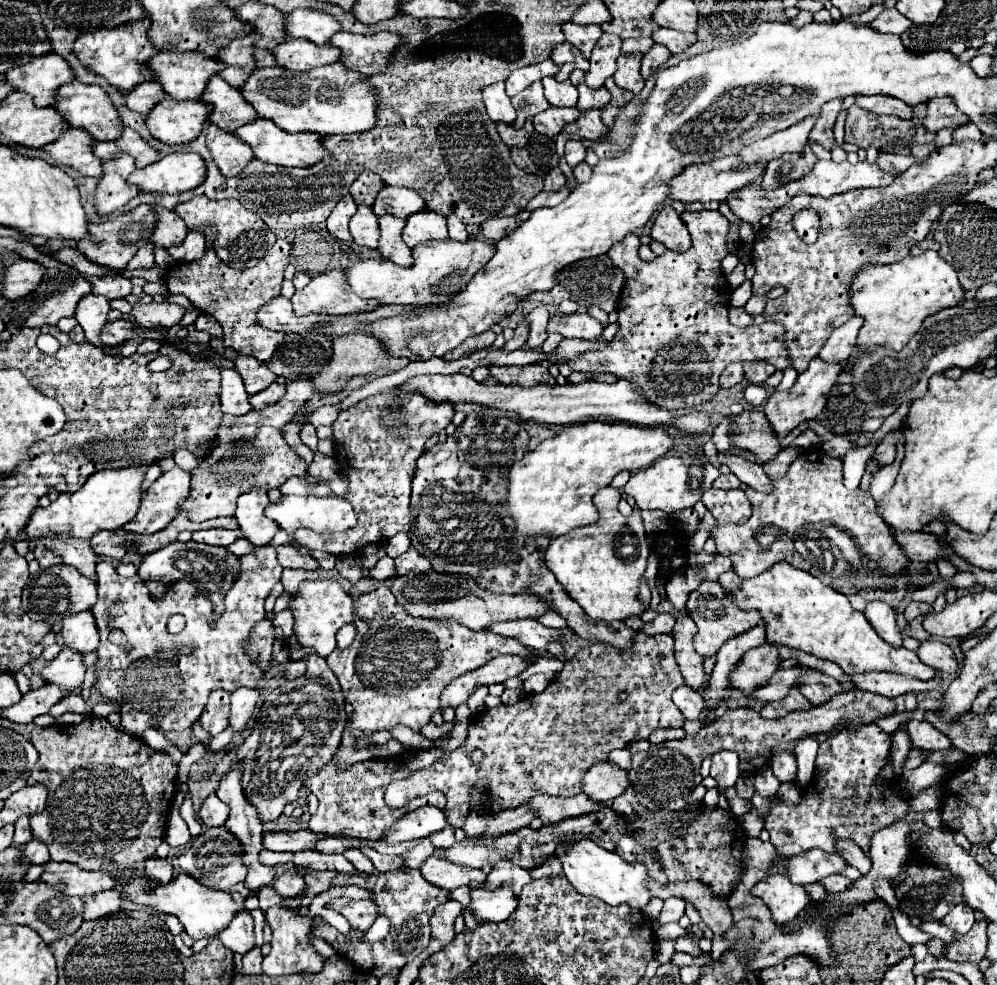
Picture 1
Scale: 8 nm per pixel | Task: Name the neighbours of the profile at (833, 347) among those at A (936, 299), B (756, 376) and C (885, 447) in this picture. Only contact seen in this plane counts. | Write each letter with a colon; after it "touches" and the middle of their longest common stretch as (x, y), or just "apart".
A: touches (858, 330)
B: apart
C: apart

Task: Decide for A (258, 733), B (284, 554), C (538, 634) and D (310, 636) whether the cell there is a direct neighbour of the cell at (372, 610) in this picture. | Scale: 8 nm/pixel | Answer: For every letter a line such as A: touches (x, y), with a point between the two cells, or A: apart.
A: touches (337, 679)
B: apart
C: touches (511, 638)
D: touches (354, 611)

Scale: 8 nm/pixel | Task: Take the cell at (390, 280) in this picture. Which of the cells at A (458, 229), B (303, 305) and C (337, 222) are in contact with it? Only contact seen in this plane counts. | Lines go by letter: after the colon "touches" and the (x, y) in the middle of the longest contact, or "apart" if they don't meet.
A: touches (459, 241)
B: touches (356, 293)
C: apart

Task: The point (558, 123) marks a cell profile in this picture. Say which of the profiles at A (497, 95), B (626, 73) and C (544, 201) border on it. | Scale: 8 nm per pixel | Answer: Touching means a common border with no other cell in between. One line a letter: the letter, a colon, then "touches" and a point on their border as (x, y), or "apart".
A: apart
B: apart
C: apart

